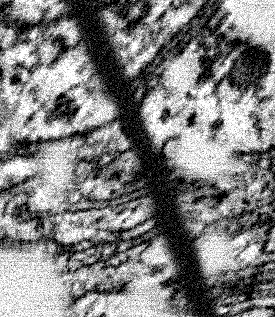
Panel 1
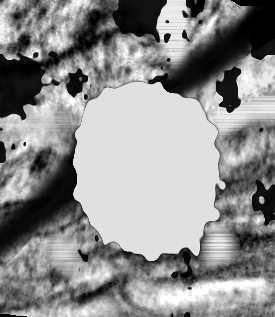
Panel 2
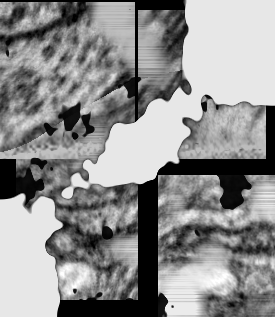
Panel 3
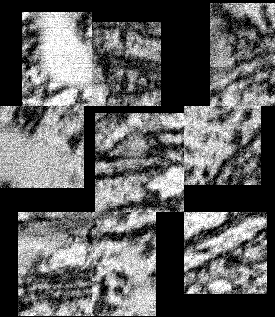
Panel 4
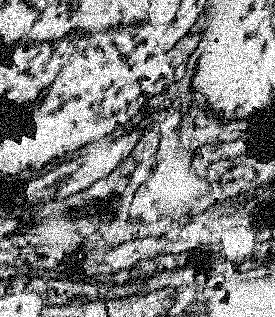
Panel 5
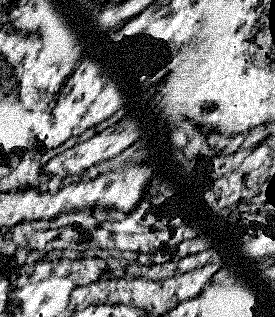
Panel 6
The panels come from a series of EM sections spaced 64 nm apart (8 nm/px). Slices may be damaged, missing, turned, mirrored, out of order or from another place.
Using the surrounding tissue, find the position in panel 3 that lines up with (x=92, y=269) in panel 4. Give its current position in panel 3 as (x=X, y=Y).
(x=0, y=68)

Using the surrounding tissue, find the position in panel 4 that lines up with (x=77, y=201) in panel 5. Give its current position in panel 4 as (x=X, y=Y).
(x=237, y=254)

